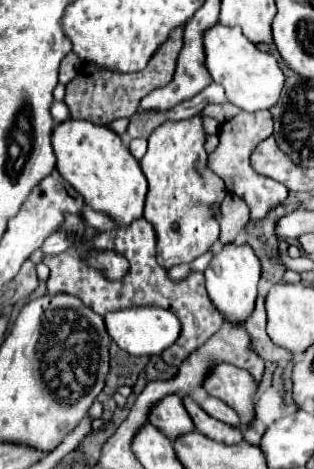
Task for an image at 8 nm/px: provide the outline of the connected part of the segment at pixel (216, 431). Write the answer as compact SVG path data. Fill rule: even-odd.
M185 397L183 405L185 405L187 413L191 415L191 419L195 423L195 429L199 433L203 433L205 437L209 437L213 441L219 441L219 443L227 443L227 445L243 441L243 433L239 431L239 427L227 425L227 423L221 423L221 421L209 417L205 411L201 411L201 407L193 399Z

